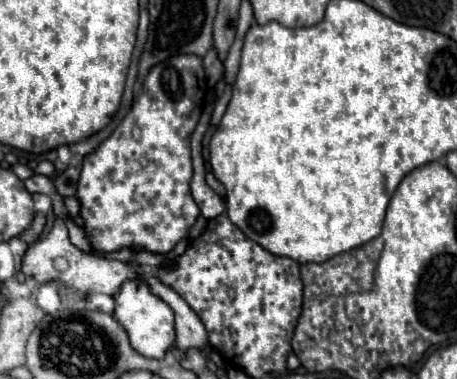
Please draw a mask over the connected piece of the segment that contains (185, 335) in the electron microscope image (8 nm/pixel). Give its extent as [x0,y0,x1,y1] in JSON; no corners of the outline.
[147,276,207,356]

